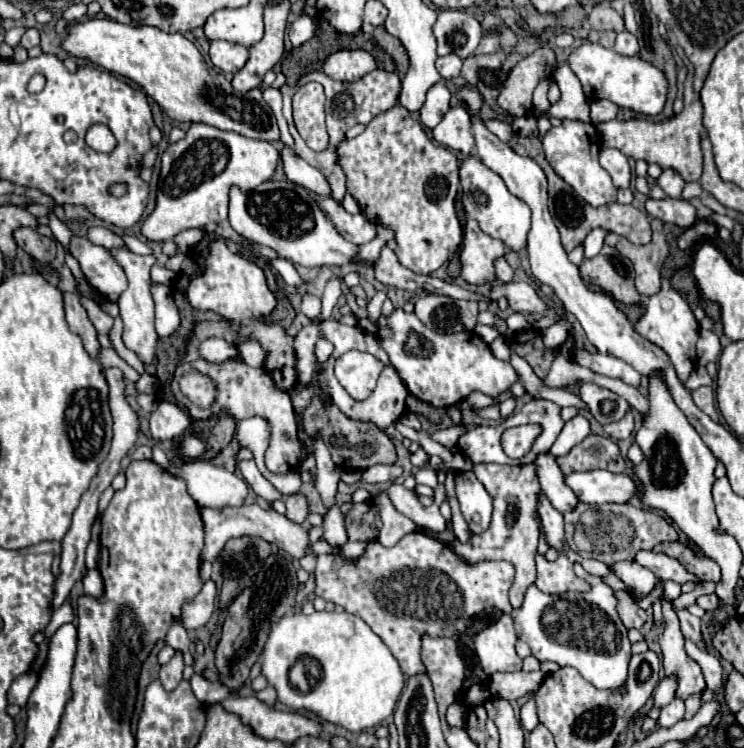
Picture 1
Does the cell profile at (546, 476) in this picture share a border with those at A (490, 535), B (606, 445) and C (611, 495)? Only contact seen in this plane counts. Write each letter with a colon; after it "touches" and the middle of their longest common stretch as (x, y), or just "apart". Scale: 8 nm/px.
A: touches (538, 478)
B: touches (559, 466)
C: touches (570, 488)

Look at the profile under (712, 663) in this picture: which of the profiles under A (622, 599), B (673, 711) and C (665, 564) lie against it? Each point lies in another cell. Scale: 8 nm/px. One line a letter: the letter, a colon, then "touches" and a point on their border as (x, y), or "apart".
A: apart
B: apart
C: apart

